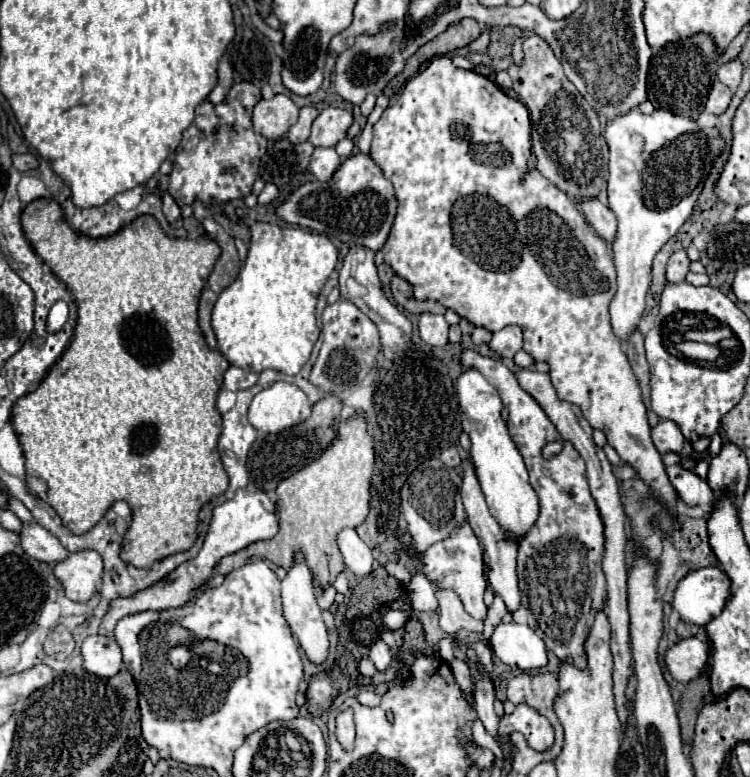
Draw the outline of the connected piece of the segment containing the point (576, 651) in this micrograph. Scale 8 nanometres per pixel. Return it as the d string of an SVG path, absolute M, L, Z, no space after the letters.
M466 350L462 354L462 364L466 368L474 366L480 370L500 392L502 404L510 410L508 430L524 456L530 472L530 484L540 500L540 516L522 536L518 546L518 574L524 576L526 582L532 612L530 618L536 622L534 630L540 634L546 648L562 662L584 670L588 666L584 642L588 640L590 624L594 624L596 614L604 610L608 598L602 570L606 542L604 522L588 488L586 462L570 442L562 442L564 448L560 454L552 458L542 456L542 448L548 442L562 438L540 404L520 388L516 374L510 372L498 358Z

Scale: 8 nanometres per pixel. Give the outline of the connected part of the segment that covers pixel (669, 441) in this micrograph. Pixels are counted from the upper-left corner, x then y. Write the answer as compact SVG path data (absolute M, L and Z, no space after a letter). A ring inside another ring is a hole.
M660 420L658 426L652 428L652 440L660 454L670 454L670 452L680 454L686 446L686 438L682 430L674 422L668 422L668 420Z

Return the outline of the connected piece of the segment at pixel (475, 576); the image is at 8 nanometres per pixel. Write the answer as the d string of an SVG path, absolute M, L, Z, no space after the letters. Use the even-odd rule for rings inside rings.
M468 522L460 530L456 530L456 534L452 534L452 538L448 538L444 542L438 542L436 546L428 548L428 554L418 556L418 558L412 550L406 550L406 554L410 554L416 560L416 564L422 564L422 572L430 582L436 582L438 586L456 590L456 594L460 594L460 600L462 600L466 612L472 618L486 620L488 606L484 604L484 590L486 590L484 560L482 560L480 544L478 544L478 540L476 540Z

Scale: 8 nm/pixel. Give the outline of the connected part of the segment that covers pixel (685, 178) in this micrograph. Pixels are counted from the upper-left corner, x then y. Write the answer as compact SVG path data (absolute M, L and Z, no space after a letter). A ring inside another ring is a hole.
M632 110L608 122L604 138L608 142L608 202L618 218L618 234L612 244L618 272L618 292L610 304L612 330L620 340L628 340L646 308L650 272L656 252L690 218L714 160L726 150L726 140L716 128L702 130L692 118L656 110L646 116Z

